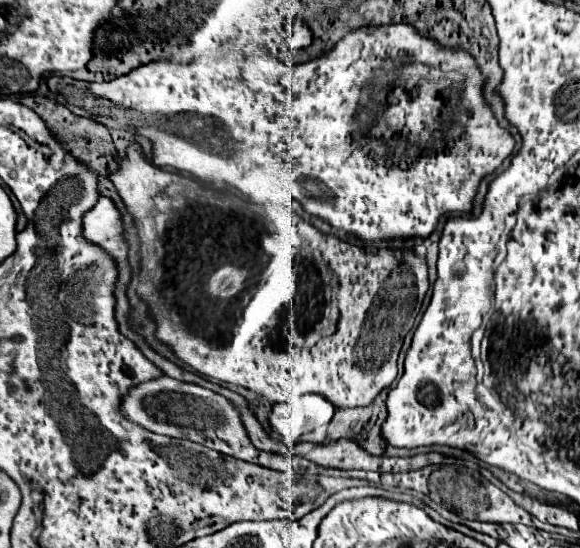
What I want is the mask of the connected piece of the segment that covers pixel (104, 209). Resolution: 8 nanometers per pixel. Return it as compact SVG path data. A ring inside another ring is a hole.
M105 196L99 198L99 202L85 212L83 216L83 238L91 244L97 244L103 248L117 266L117 284L127 286L131 272L127 264L127 242L123 238L121 228L121 214L113 206L113 202Z

